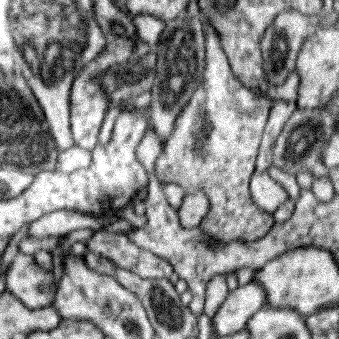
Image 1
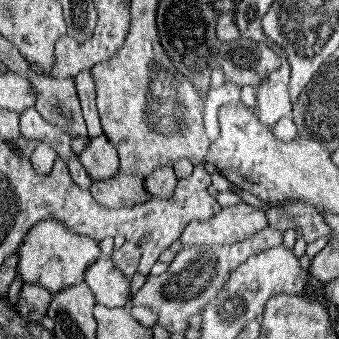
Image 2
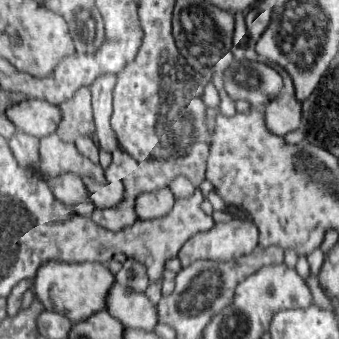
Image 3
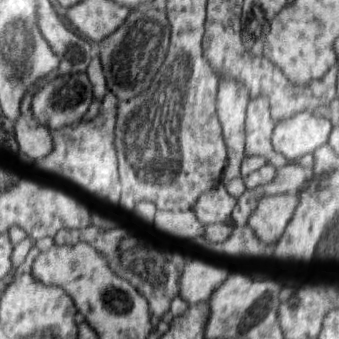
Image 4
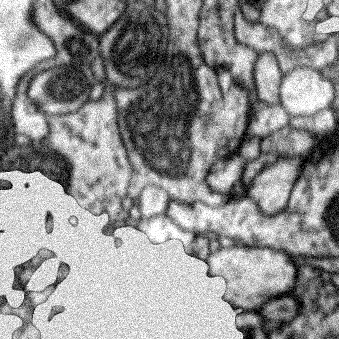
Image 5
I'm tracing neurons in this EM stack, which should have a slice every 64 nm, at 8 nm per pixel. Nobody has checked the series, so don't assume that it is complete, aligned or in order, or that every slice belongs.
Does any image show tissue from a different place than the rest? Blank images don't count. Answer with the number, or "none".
none

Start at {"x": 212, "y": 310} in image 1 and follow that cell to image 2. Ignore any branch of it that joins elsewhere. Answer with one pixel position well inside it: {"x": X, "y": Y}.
{"x": 125, "y": 259}

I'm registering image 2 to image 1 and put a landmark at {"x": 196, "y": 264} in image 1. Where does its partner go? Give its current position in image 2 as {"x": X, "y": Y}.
{"x": 155, "y": 237}

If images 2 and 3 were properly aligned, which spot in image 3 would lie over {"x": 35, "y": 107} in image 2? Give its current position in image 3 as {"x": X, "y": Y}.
{"x": 52, "y": 129}

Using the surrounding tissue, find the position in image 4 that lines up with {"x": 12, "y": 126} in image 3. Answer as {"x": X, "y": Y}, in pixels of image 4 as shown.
{"x": 334, "y": 139}

